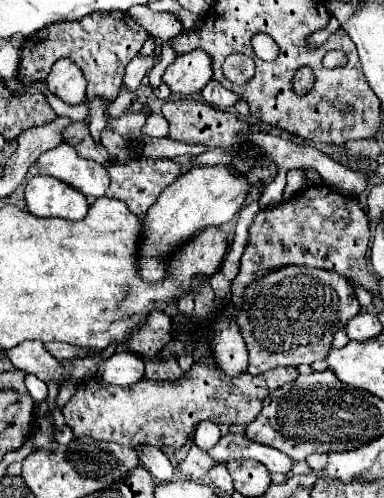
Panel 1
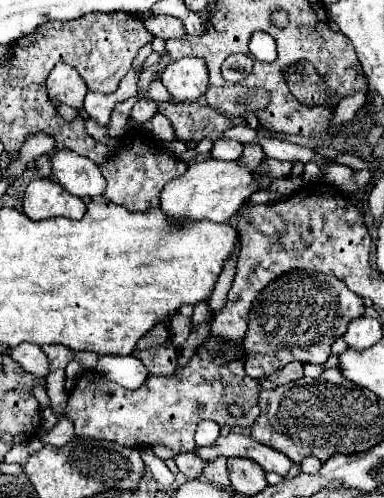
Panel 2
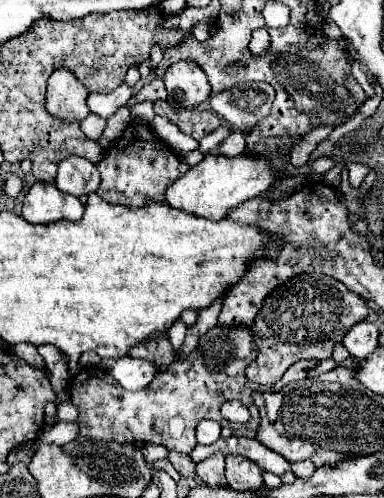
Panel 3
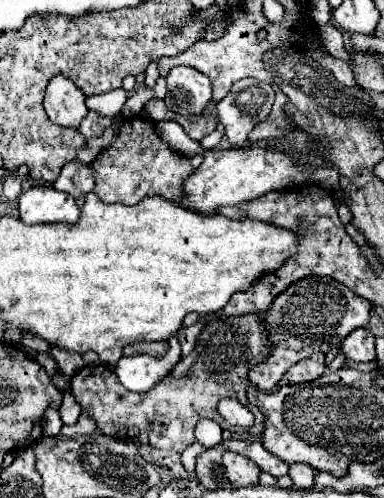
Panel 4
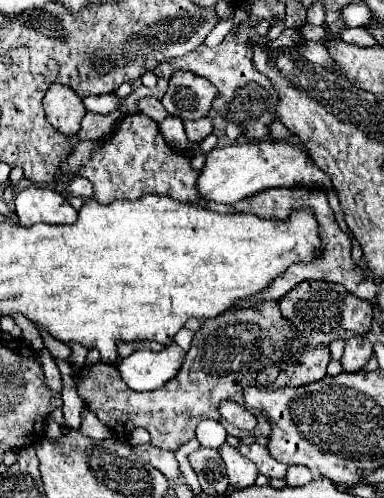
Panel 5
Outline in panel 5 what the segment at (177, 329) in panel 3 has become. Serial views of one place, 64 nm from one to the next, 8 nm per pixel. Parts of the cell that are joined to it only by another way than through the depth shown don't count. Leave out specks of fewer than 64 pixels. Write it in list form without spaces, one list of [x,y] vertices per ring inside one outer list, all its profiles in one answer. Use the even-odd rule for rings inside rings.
[[[172,342],[160,352],[138,350],[132,356],[118,360],[116,366],[128,388],[136,392],[146,392],[164,386],[166,380],[176,376],[184,356],[186,352]]]

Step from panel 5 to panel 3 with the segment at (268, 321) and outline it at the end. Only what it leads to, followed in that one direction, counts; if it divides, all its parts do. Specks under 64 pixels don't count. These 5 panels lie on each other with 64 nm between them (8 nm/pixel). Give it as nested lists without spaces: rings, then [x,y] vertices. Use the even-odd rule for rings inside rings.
[[[214,326],[200,338],[198,348],[186,360],[176,360],[166,372],[158,372],[154,380],[138,392],[120,388],[120,384],[98,366],[82,368],[84,372],[74,378],[70,390],[70,402],[78,408],[78,434],[120,444],[164,444],[168,450],[190,454],[196,446],[194,430],[204,418],[234,430],[256,430],[260,412],[252,400],[252,382],[244,374],[246,364],[250,364],[254,356],[252,326]],[[226,400],[240,400],[250,410],[252,418],[246,424],[224,420],[220,406]]]

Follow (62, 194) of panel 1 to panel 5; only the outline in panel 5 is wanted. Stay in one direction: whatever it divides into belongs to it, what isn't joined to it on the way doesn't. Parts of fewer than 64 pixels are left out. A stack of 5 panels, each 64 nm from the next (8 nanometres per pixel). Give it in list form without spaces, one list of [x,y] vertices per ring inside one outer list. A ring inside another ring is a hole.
[[[28,186],[16,198],[16,214],[22,226],[32,226],[38,222],[44,224],[74,224],[78,212],[70,202],[52,188]]]

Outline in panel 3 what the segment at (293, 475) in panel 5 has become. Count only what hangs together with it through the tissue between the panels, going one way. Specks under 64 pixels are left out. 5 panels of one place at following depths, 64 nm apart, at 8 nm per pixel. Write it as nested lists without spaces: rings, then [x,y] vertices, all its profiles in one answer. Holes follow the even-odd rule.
[[[304,460],[304,462],[294,462],[294,464],[292,464],[292,472],[294,472],[298,478],[310,478],[314,470],[316,470],[316,466],[314,466],[312,460]]]

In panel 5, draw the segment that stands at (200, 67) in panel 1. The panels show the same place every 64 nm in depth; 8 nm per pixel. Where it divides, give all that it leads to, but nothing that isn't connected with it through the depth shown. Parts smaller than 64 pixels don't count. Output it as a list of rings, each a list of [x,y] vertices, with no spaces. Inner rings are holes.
[[[178,70],[170,76],[168,92],[162,98],[164,108],[182,120],[204,118],[216,96],[216,88],[210,80],[194,76],[194,72]]]

